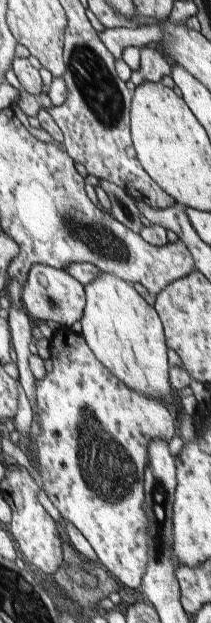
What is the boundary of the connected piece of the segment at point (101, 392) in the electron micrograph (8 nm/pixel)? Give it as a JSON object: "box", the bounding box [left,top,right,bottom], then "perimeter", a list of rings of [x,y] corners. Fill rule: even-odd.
{"box":[32,328,175,588],"perimeter":[[[69,328],[57,330],[53,340],[50,341],[51,360],[53,361],[53,372],[48,372],[43,380],[36,380],[36,401],[37,411],[33,411],[33,418],[37,417],[40,422],[41,434],[33,436],[32,447],[36,461],[38,462],[37,474],[39,481],[43,484],[49,500],[57,507],[64,522],[69,522],[77,528],[77,530],[89,541],[93,550],[98,556],[101,564],[118,580],[123,582],[129,588],[140,588],[142,576],[148,569],[148,546],[147,534],[145,532],[148,524],[147,515],[143,508],[145,500],[144,491],[144,470],[148,463],[147,445],[150,440],[163,439],[170,441],[175,436],[175,422],[171,418],[171,412],[167,410],[166,404],[161,404],[159,399],[148,397],[146,394],[131,390],[121,379],[112,374],[96,357],[96,353],[92,350],[84,338],[83,334],[74,333]]]}

